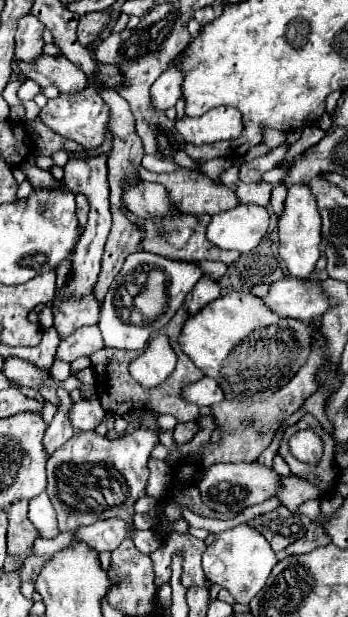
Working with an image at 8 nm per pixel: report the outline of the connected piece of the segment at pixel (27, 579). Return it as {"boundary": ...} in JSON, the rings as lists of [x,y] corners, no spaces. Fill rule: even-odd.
{"boundary":[[[30,557],[30,559],[24,561],[24,569],[22,569],[22,573],[20,573],[20,577],[22,577],[20,589],[22,589],[22,595],[24,595],[24,597],[32,597],[32,593],[34,593],[34,583],[36,583],[36,577],[38,577],[38,573],[40,573],[42,563],[44,563],[44,557]]]}

